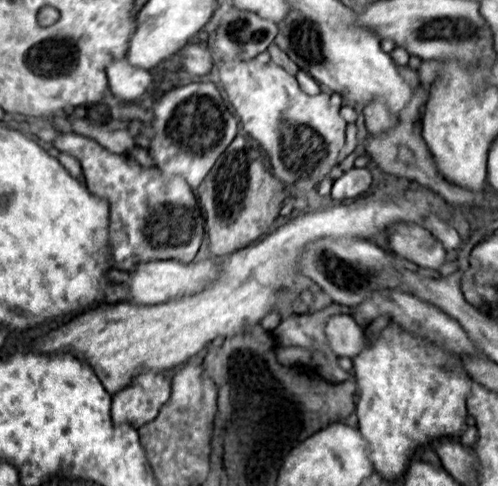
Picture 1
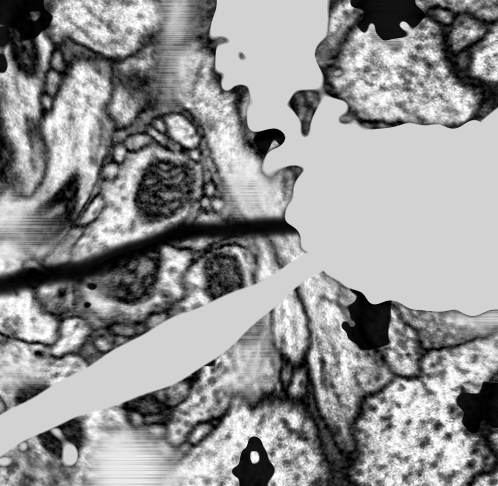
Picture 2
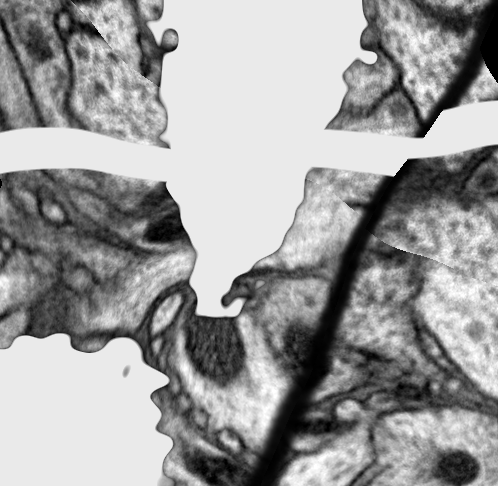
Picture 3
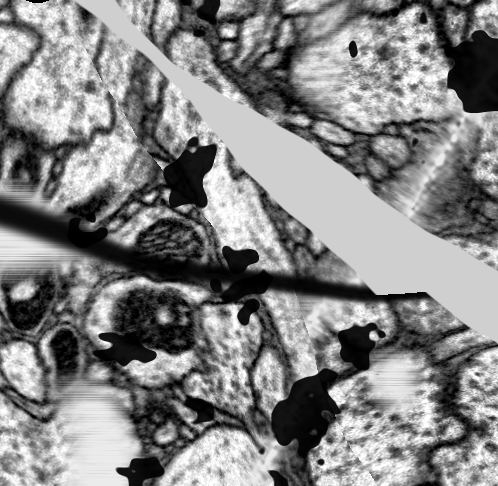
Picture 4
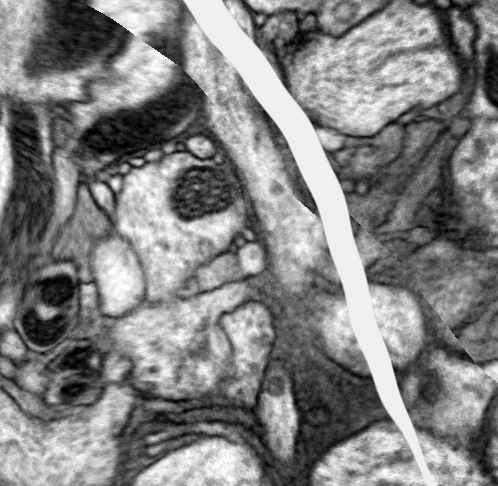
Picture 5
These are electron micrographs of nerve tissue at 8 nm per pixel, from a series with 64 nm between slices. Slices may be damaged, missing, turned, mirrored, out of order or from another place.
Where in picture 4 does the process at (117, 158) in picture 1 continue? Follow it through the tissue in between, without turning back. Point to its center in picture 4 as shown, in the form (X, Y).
(234, 335)

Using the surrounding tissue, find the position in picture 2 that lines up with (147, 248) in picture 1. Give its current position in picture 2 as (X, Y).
(264, 335)

